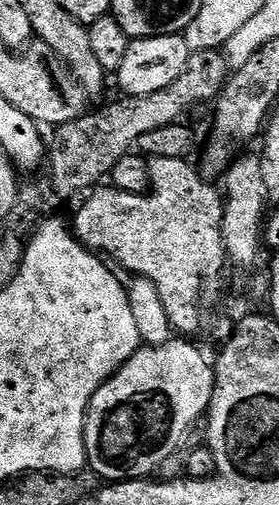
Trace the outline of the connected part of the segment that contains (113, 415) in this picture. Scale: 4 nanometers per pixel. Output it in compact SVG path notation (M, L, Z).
M172 339L164 345L143 345L92 395L83 438L87 464L96 477L107 483L150 478L165 459L180 452L185 433L204 420L211 407L215 371L212 362L207 362L206 355L187 341L190 340Z

